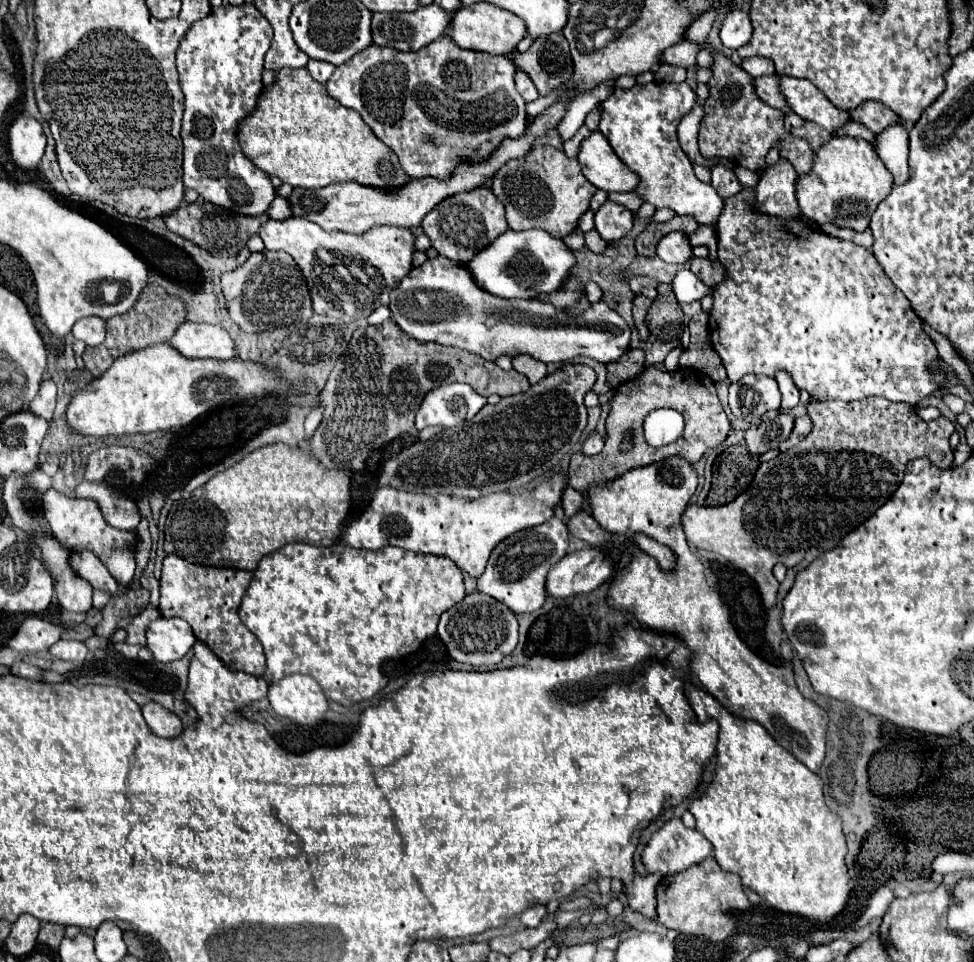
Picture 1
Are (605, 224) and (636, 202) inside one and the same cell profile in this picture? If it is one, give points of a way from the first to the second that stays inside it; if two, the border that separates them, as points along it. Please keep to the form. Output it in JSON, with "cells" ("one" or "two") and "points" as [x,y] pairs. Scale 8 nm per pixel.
{"cells":"two","points":[[608,200],[611,200],[612,202],[617,202],[617,204],[625,206],[625,208],[628,208],[634,214]]}

